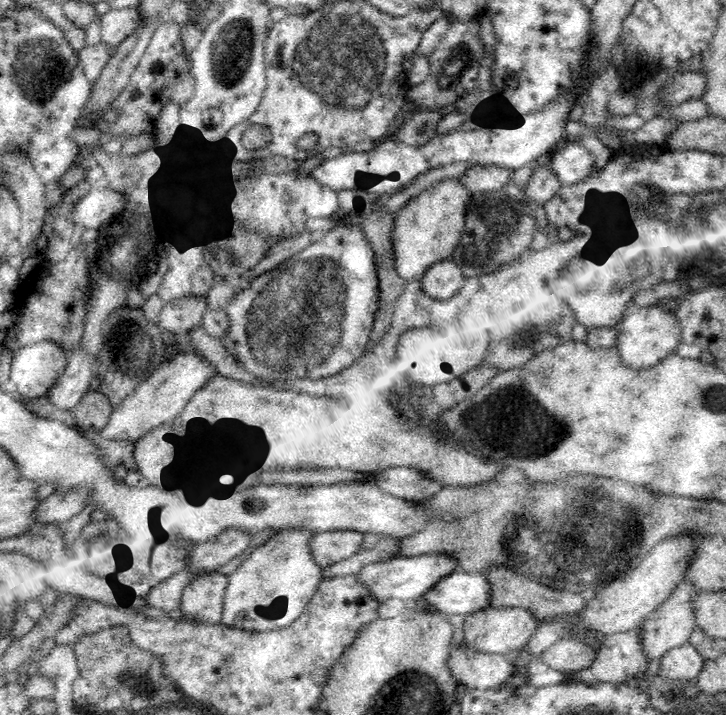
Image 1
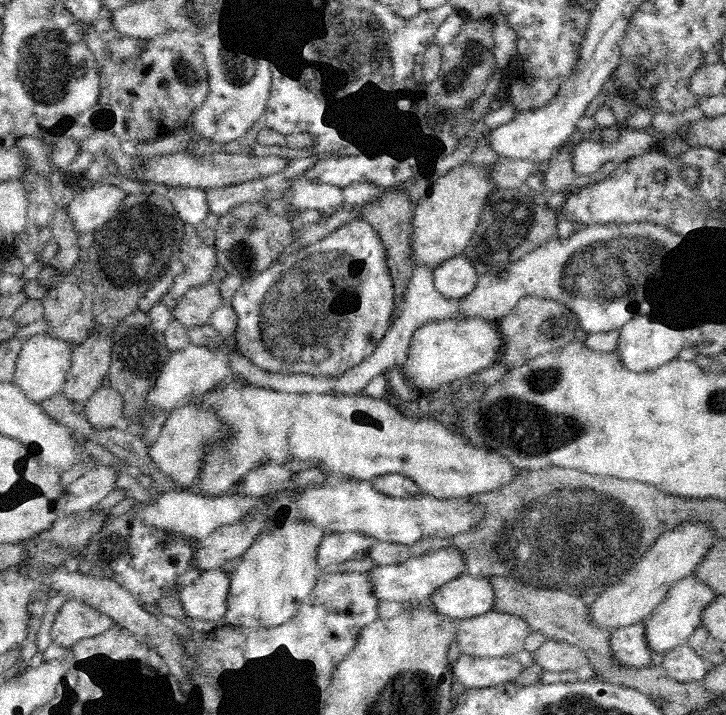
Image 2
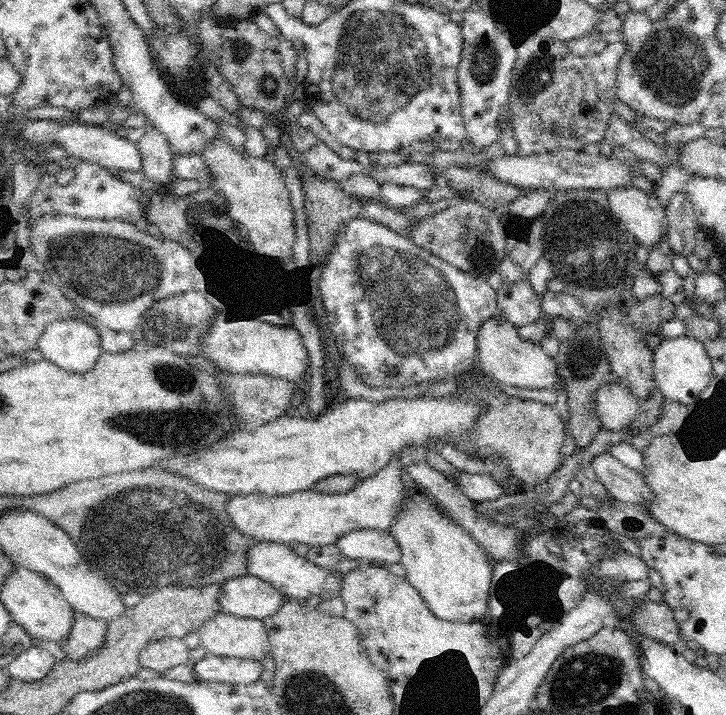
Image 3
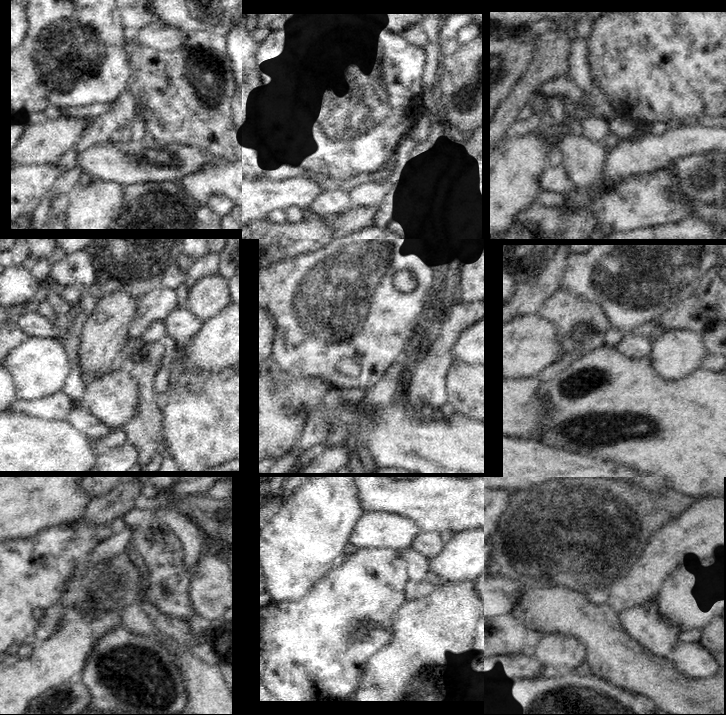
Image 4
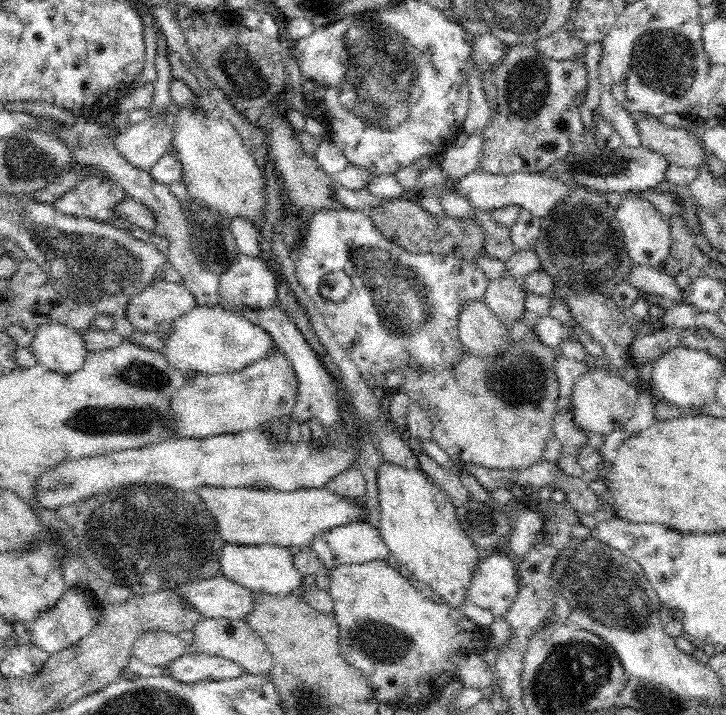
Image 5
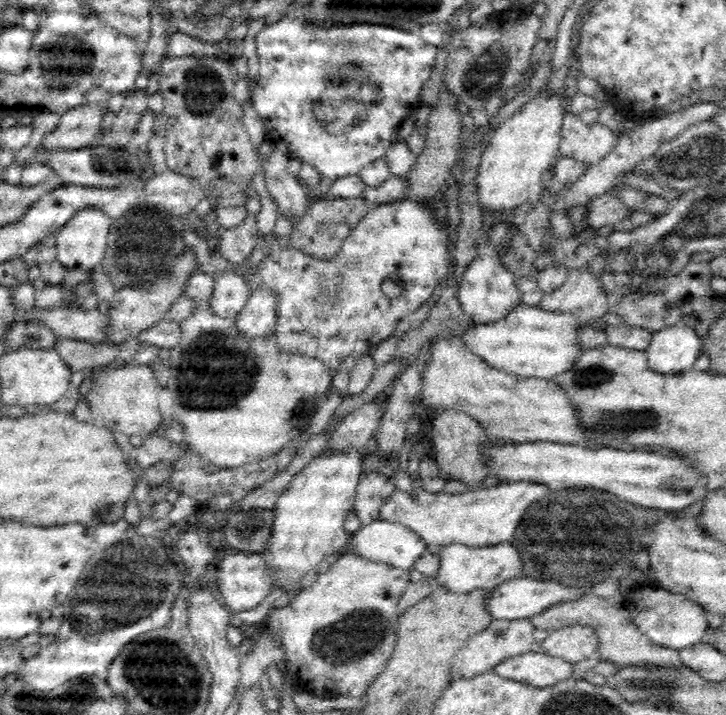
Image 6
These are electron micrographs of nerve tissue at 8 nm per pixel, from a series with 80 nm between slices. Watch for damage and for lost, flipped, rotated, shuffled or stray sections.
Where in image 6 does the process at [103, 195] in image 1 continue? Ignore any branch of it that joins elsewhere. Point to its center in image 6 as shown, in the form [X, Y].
[82, 242]

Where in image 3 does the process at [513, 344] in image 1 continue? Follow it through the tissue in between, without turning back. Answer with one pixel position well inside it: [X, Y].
[175, 323]

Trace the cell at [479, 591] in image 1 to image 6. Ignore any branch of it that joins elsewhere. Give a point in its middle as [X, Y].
[522, 598]

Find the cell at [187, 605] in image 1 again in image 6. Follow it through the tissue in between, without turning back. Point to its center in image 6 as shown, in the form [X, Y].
[242, 581]

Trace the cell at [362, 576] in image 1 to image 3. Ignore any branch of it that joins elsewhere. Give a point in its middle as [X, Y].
[294, 576]

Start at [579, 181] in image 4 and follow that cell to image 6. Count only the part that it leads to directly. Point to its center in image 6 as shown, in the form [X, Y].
[588, 143]

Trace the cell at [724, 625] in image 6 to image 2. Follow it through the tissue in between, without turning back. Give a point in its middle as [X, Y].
[716, 651]

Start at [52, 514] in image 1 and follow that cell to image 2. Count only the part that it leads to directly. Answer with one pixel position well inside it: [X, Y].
[81, 496]

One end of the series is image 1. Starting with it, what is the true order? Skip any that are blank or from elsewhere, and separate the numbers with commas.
1, 2, 3, 4, 5, 6

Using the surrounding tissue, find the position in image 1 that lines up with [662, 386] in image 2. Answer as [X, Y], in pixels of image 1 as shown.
[668, 383]

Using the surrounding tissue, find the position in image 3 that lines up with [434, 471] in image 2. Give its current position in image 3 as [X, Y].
[291, 471]

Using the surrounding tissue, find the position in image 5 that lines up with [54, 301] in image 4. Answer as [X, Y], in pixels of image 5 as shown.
[667, 307]

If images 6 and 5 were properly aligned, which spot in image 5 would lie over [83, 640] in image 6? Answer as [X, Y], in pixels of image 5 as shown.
[642, 640]

